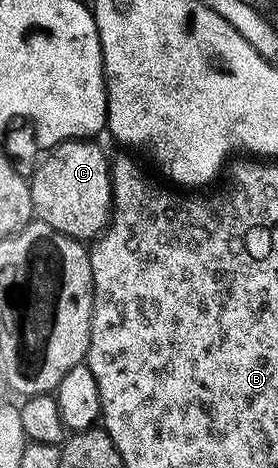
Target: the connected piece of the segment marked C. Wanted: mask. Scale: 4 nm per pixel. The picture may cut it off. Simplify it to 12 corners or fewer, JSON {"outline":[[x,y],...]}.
{"outline":[[91,138],[36,165],[35,218],[95,240],[112,218],[112,168]]}

